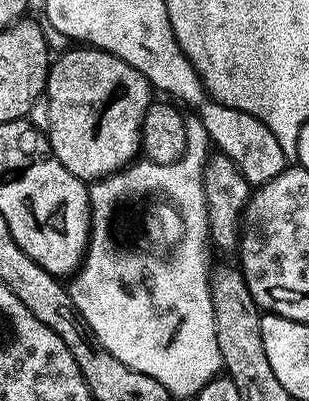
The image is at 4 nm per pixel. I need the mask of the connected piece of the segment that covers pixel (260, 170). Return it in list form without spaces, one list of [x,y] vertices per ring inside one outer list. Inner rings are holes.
[[[214,101],[206,102],[200,105],[197,115],[205,125],[205,129],[208,130],[210,142],[216,148],[221,149],[222,154],[230,158],[241,169],[242,175],[246,180],[254,181],[254,179],[259,179],[255,181],[266,181],[274,177],[277,172],[283,170],[285,166],[283,149],[278,141],[275,140],[278,138],[274,134],[268,133],[267,124],[262,123],[260,119],[255,119],[244,111],[224,107],[223,104]]]

